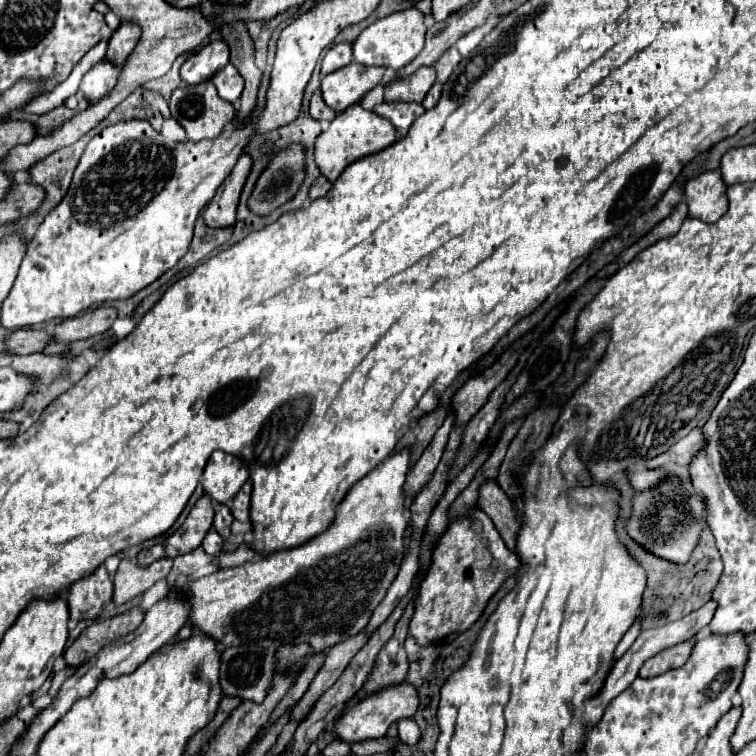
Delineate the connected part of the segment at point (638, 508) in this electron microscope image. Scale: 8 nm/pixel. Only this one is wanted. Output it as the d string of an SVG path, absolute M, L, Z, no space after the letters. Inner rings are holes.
M673 471L663 477L651 491L641 491L631 501L631 515L625 523L629 537L639 543L647 553L685 565L699 543L705 519L705 499L693 491L689 483L689 473Z

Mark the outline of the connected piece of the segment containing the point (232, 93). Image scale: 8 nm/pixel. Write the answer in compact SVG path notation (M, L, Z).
M231 63L227 67L223 67L221 71L217 71L217 75L213 75L211 81L217 87L217 93L221 99L225 99L229 103L239 101L241 91L243 91L243 77Z

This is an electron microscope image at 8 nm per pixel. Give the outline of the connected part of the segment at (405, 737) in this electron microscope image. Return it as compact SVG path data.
M401 719L399 721L399 737L407 745L417 745L417 741L421 739L421 729L417 727L417 723L413 719Z

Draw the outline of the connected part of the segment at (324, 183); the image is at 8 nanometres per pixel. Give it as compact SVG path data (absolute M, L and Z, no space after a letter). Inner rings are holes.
M321 175L313 185L311 185L311 191L309 191L309 199L311 201L315 201L315 199L319 199L319 197L323 197L323 195L327 195L327 191L331 189L331 183Z

